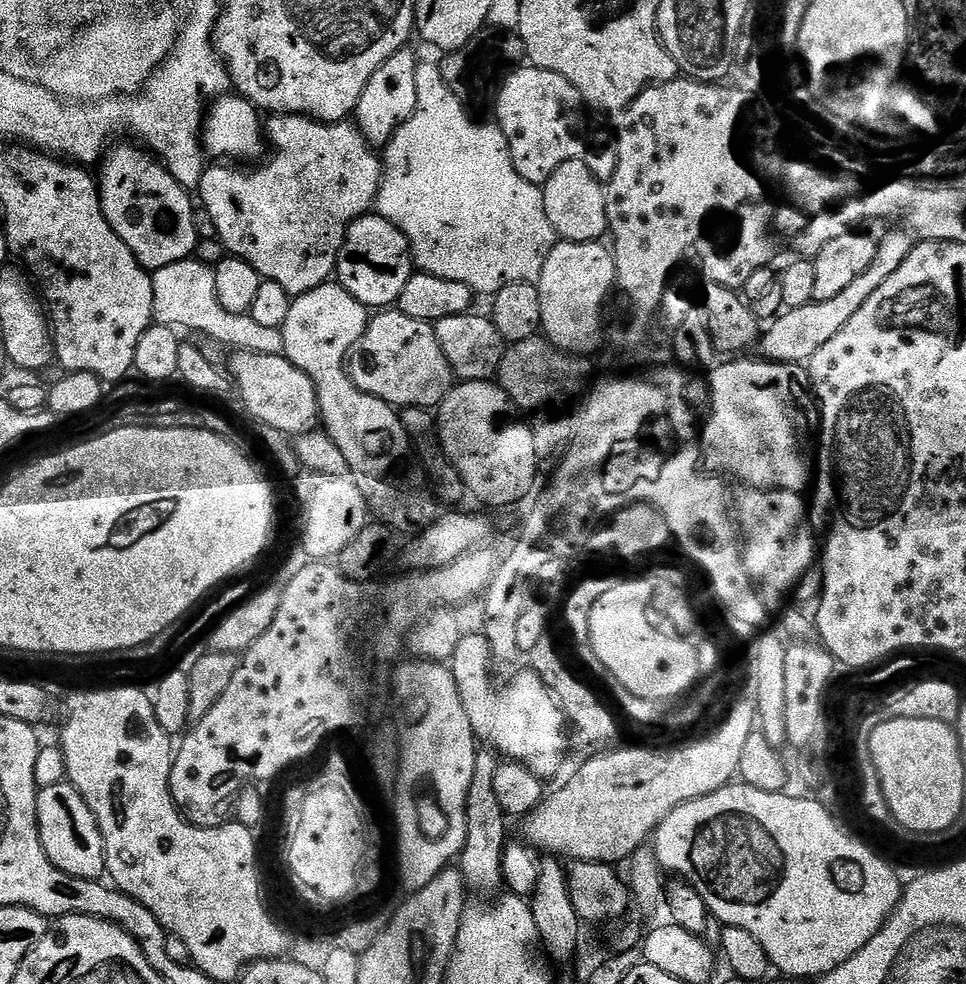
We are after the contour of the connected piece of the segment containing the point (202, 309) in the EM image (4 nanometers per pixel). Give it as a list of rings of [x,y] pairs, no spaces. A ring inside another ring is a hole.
[[[195,258],[174,262],[159,269],[152,282],[152,291],[152,314],[161,324],[167,324],[177,330],[189,328],[192,332],[201,332],[204,338],[220,346],[225,344],[228,350],[283,353],[280,329],[263,328],[247,314],[230,314],[222,310],[222,304],[218,302],[218,292],[214,290],[212,268],[201,264]]]

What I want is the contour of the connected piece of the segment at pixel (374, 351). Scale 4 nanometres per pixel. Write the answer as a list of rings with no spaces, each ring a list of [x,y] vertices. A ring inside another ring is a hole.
[[[380,310],[369,319],[363,334],[346,357],[346,371],[358,390],[374,394],[374,398],[382,398],[382,402],[397,410],[435,409],[454,384],[452,367],[446,362],[446,354],[442,354],[442,346],[438,346],[435,327],[427,320],[410,318],[399,310]]]

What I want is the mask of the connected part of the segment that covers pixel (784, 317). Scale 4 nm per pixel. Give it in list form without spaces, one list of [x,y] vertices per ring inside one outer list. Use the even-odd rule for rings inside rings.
[[[899,231],[892,232],[884,241],[882,239],[879,241],[876,262],[872,264],[866,274],[862,274],[862,278],[852,282],[838,298],[816,300],[801,308],[787,309],[783,314],[775,317],[767,325],[766,331],[758,341],[759,355],[763,359],[773,360],[775,364],[800,366],[814,354],[818,354],[818,350],[822,350],[822,346],[826,346],[826,342],[830,342],[846,327],[850,318],[859,314],[862,306],[866,306],[866,302],[874,294],[874,290],[881,288],[900,269],[904,259],[912,252],[913,237],[907,231]]]

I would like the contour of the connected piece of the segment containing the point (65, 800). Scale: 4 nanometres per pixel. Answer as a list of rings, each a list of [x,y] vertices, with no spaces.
[[[65,782],[39,789],[36,793],[36,821],[42,850],[58,870],[87,880],[100,880],[105,875],[104,843],[96,815],[86,806],[74,785]]]

